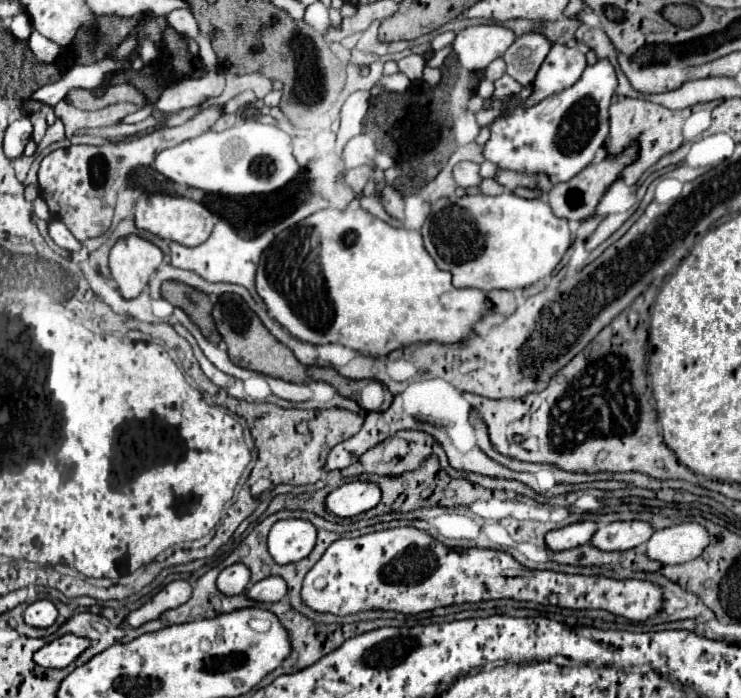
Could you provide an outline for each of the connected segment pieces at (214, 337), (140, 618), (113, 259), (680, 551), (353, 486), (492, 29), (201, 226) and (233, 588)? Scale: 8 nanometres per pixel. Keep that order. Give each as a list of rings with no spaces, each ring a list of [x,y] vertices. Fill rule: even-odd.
[[[164,282],[162,284],[162,298],[168,300],[172,306],[182,308],[190,320],[200,328],[206,340],[218,344],[222,336],[218,334],[214,320],[212,320],[212,302],[204,292],[198,292],[180,282]]]
[[[174,580],[168,586],[164,586],[156,596],[152,596],[152,600],[148,600],[140,608],[132,610],[124,618],[124,624],[132,626],[132,628],[140,628],[142,624],[162,616],[166,610],[172,610],[172,608],[184,604],[190,598],[190,594],[192,594],[192,586],[186,580]]]
[[[136,234],[120,238],[110,250],[110,272],[122,296],[136,298],[148,284],[150,274],[160,266],[162,258],[164,254],[156,244]]]
[[[686,522],[656,530],[646,542],[644,552],[650,560],[662,564],[684,564],[698,558],[708,544],[710,536],[706,528],[696,522]]]
[[[348,482],[326,498],[326,508],[338,518],[352,518],[380,502],[380,488],[368,482]]]
[[[480,24],[480,26],[468,26],[462,32],[456,34],[452,42],[452,50],[456,58],[460,60],[462,68],[476,72],[486,70],[486,66],[500,58],[506,48],[514,42],[514,32],[496,26],[496,24]]]
[[[142,194],[136,202],[134,218],[136,218],[138,228],[144,228],[164,240],[172,240],[172,242],[178,242],[184,246],[198,246],[204,240],[208,240],[208,236],[216,224],[214,214],[200,202],[182,198],[182,196],[164,196],[164,194],[152,194],[152,196]]]
[[[232,564],[224,568],[216,580],[216,586],[226,596],[238,596],[246,590],[250,582],[250,572],[244,564]]]

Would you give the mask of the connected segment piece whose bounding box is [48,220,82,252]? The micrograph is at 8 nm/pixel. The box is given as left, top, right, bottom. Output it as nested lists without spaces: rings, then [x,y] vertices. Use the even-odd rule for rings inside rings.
[[[50,220],[48,222],[48,230],[50,230],[50,238],[64,250],[68,252],[78,252],[82,248],[82,244],[72,236],[72,232],[60,222],[60,220]]]

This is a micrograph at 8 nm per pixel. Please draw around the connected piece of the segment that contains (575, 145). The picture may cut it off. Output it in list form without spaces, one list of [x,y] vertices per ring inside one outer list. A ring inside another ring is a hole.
[[[598,60],[584,70],[574,86],[526,108],[522,102],[530,96],[532,88],[522,86],[512,76],[504,74],[494,82],[494,94],[484,100],[484,108],[502,100],[502,110],[490,124],[490,140],[484,144],[484,158],[494,162],[498,170],[546,174],[552,184],[574,178],[586,168],[586,162],[590,164],[594,160],[596,150],[608,136],[608,106],[616,86],[618,80],[612,64],[608,60]],[[512,96],[518,98],[518,106],[508,110]]]

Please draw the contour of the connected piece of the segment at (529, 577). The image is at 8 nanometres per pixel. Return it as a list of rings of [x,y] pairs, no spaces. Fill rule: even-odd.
[[[410,526],[336,540],[312,566],[302,584],[302,602],[310,610],[338,616],[358,614],[364,610],[418,614],[440,606],[500,598],[534,600],[544,606],[574,610],[602,608],[636,622],[662,610],[662,590],[652,582],[526,570],[506,552],[484,548],[448,550],[426,532]]]

